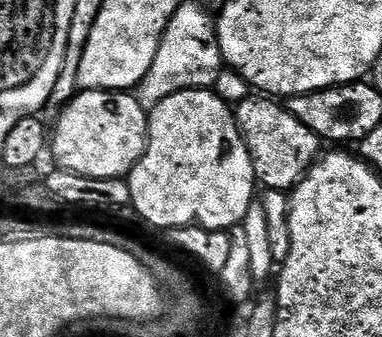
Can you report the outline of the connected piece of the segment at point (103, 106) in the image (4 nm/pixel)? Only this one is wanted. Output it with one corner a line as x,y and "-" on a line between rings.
83,90
80,91
80,96
75,96
67,104
67,109
59,116
59,121
55,124
55,132
53,128
53,135
49,140
50,151
55,151
55,160
60,169
73,172
77,176
87,176
91,180
117,180
126,177
131,169
135,167
135,163
143,157
143,151
147,148
147,122
149,119
148,109
142,108
139,105
139,100
127,90

